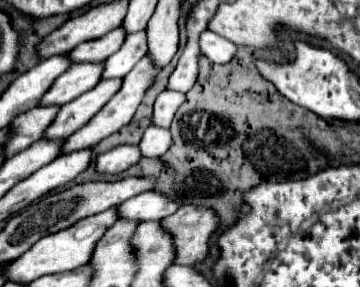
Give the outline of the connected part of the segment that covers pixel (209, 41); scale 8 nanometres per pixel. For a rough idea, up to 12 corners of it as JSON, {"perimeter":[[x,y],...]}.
{"perimeter":[[210,30],[202,32],[202,54],[216,64],[234,60],[238,46]]}

